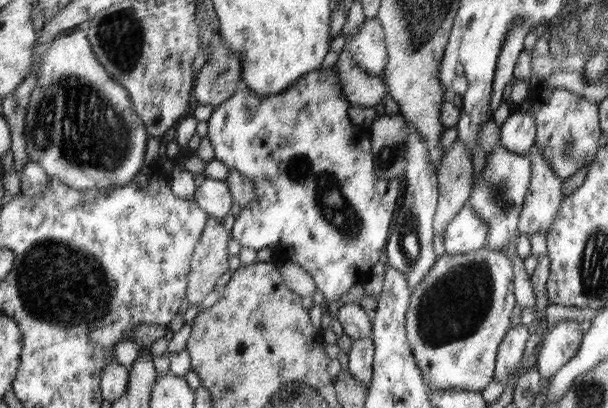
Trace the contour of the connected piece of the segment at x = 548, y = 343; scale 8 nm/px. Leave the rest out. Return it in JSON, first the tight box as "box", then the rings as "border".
{"box":[536,320,584,382],"border":[[[560,320],[546,331],[536,358],[541,382],[550,380],[552,375],[557,374],[574,358],[584,336],[580,322],[573,320]]]}

